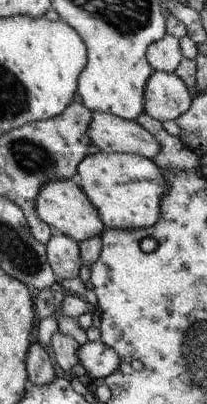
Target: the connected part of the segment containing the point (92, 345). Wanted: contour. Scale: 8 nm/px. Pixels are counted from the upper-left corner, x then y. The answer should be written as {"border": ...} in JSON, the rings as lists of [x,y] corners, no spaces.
{"border":[[[102,340],[88,341],[80,345],[76,351],[78,357],[78,372],[88,373],[93,379],[105,379],[118,367],[118,353],[105,345]]]}

